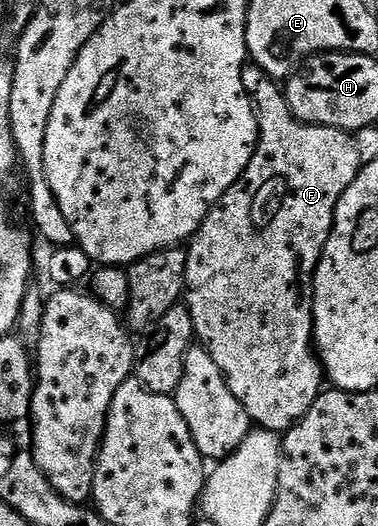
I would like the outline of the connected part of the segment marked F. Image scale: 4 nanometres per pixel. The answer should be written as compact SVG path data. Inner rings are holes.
M248 64L243 68L243 83L251 96L251 105L255 107L255 119L259 125L259 142L255 145L255 154L249 160L245 172L225 192L220 205L214 206L207 214L207 219L199 225L199 231L190 239L186 247L187 252L187 284L185 287L185 305L191 314L195 325L195 337L198 345L213 356L213 364L221 368L225 376L227 386L237 396L237 400L245 408L245 412L251 417L256 427L276 432L286 432L296 426L305 412L317 399L325 386L325 371L322 362L319 361L316 351L313 349L315 336L315 270L323 255L325 244L331 235L331 229L335 223L335 209L341 200L341 196L353 184L353 180L359 174L361 163L357 156L357 144L354 137L346 130L329 128L328 126L312 126L306 122L300 122L289 108L286 93L277 87L276 79L269 77L260 66Z

